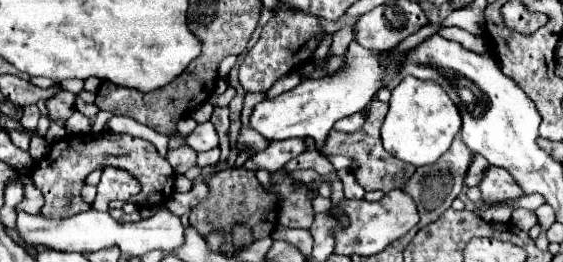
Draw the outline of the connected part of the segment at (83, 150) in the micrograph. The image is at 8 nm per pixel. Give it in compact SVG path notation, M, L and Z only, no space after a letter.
M99 132L99 134L79 134L77 136L77 152L67 148L65 152L57 152L51 148L49 156L37 162L31 170L31 180L35 188L39 188L45 196L45 204L41 208L41 216L45 218L69 218L79 212L87 212L91 206L81 198L81 188L85 184L85 178L91 170L101 168L101 164L111 164L117 168L125 168L135 178L141 182L143 190L139 196L135 196L135 202L139 206L159 206L163 200L163 206L169 202L173 194L173 182L175 182L175 172L171 170L169 162L163 160L157 152L157 148L143 140L143 138L133 138L129 134L113 134L113 132Z

